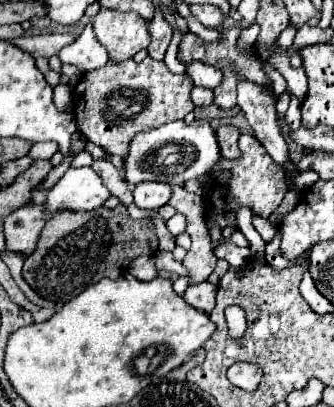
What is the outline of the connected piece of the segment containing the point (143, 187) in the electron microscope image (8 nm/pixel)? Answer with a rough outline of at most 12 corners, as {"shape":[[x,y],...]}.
{"shape":[[164,183],[134,187],[134,205],[160,209],[172,197]]}

